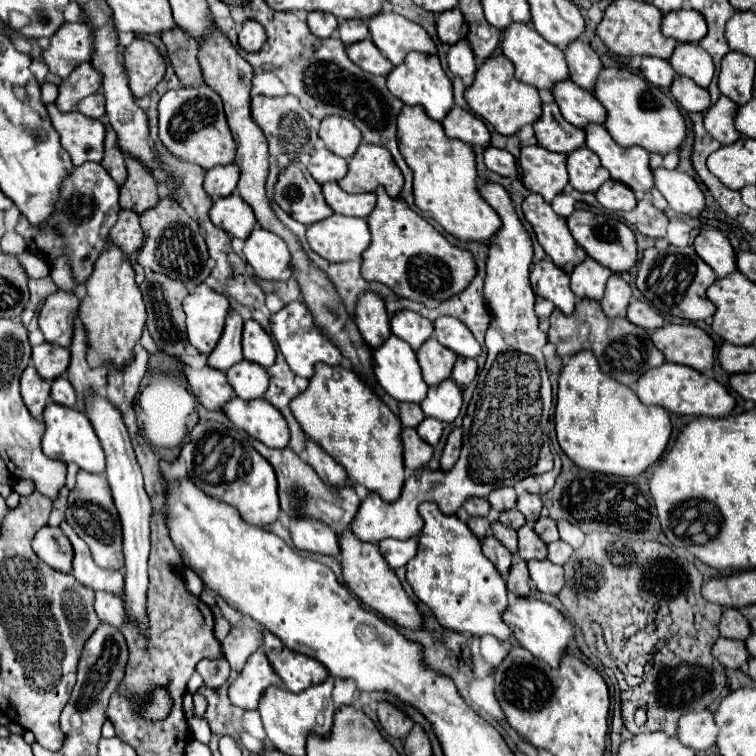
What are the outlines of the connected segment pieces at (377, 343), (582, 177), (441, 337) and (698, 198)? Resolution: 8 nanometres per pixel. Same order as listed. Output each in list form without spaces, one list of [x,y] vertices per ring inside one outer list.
[[[366,292],[356,304],[356,326],[370,348],[380,348],[390,338],[390,320],[384,302],[374,294]]]
[[[586,146],[568,154],[568,174],[570,184],[578,192],[596,192],[610,178],[598,156]]]
[[[440,316],[434,322],[434,334],[442,346],[454,350],[458,356],[478,358],[478,354],[482,352],[478,340],[472,336],[472,332],[460,320],[454,320],[450,316]]]
[[[666,168],[652,170],[652,174],[654,174],[654,186],[662,192],[662,196],[668,200],[668,206],[674,212],[698,218],[700,212],[706,208],[704,192],[690,174]]]

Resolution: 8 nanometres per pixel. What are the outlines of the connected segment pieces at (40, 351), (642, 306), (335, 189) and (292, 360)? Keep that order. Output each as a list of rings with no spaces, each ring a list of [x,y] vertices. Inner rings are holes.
[[[44,342],[44,344],[34,348],[32,362],[34,362],[38,374],[44,380],[52,382],[54,378],[58,378],[58,376],[62,376],[66,372],[68,362],[70,362],[70,352],[68,352],[68,348]]]
[[[632,300],[630,302],[630,308],[628,308],[628,320],[632,324],[664,324],[662,316],[652,308],[648,306],[646,302],[640,302],[640,300]]]
[[[336,182],[324,184],[322,190],[324,190],[324,198],[326,198],[328,206],[336,214],[368,218],[368,214],[376,206],[376,194],[374,192],[370,192],[370,194],[346,194]]]
[[[290,302],[280,312],[272,314],[270,328],[272,328],[272,334],[278,342],[278,346],[280,346],[280,352],[284,354],[288,366],[292,368],[292,372],[296,376],[310,378],[314,374],[316,362],[326,362],[330,366],[336,366],[342,362],[340,350],[334,344],[330,344],[322,334],[318,334],[318,328],[312,322],[312,314],[304,302]]]

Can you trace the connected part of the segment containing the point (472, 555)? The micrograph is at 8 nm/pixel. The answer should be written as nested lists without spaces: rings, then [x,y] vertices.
[[[434,502],[420,504],[418,512],[424,520],[424,528],[418,536],[418,554],[406,564],[408,584],[412,586],[418,600],[424,602],[434,612],[438,622],[448,630],[462,632],[462,634],[468,632],[474,636],[490,634],[490,636],[496,636],[498,640],[508,640],[512,636],[512,632],[502,622],[502,614],[508,608],[506,584],[504,584],[502,576],[498,574],[498,570],[494,568],[494,564],[490,564],[490,560],[482,554],[480,538],[476,538],[476,534],[472,534],[472,530],[466,526],[466,522],[462,522],[454,514],[450,514],[450,516],[444,514]]]

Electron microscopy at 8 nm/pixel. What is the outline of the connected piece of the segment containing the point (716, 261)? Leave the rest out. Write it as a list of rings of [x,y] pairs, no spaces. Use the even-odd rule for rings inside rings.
[[[702,230],[694,240],[694,250],[716,272],[718,278],[738,270],[734,248],[720,230]]]

